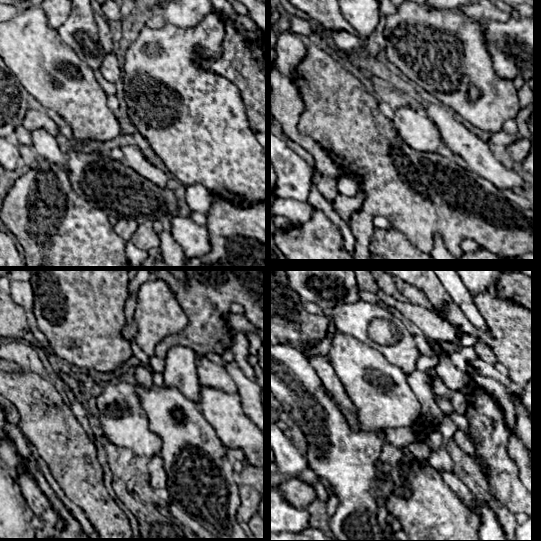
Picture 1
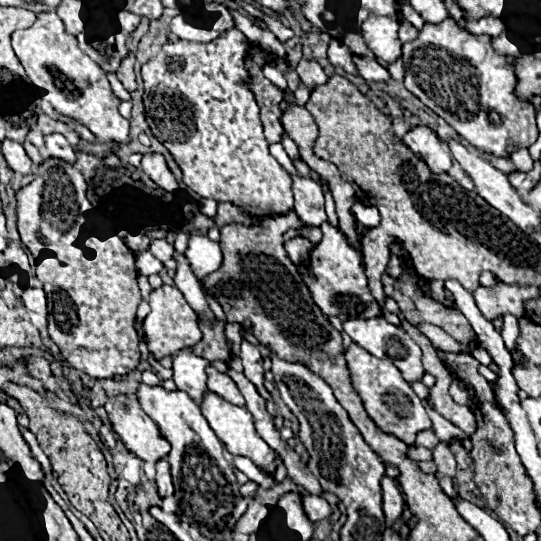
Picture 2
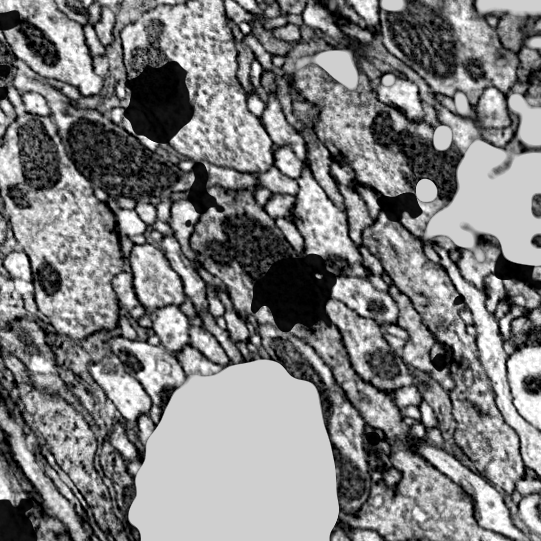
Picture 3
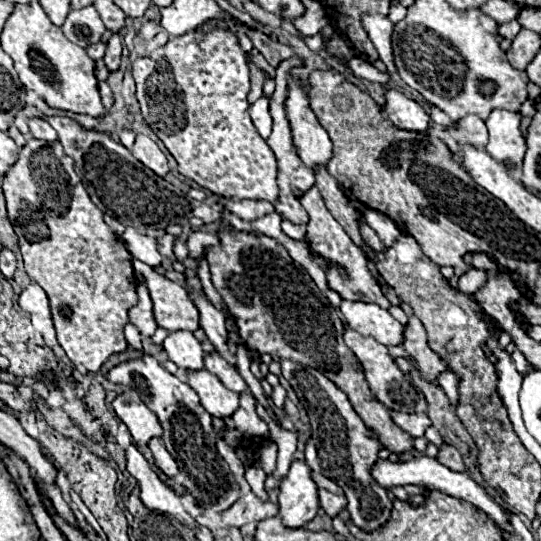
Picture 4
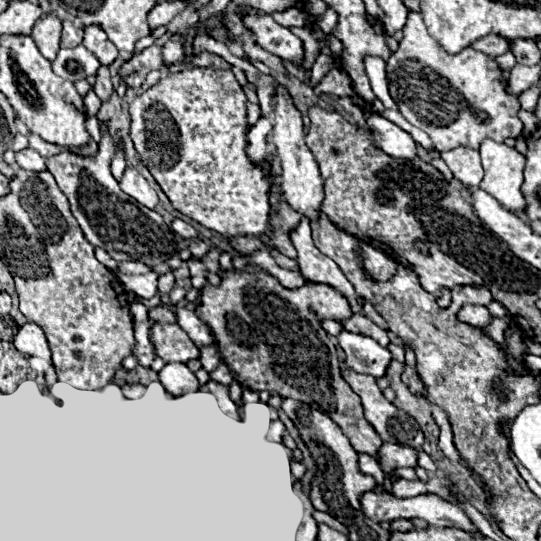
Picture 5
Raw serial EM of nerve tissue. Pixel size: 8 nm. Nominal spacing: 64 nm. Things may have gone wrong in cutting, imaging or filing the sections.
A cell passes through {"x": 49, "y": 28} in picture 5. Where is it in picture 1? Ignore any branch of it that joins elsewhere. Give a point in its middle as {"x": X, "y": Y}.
{"x": 58, "y": 9}

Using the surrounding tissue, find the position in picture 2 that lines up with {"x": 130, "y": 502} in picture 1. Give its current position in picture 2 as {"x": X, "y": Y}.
{"x": 135, "y": 513}

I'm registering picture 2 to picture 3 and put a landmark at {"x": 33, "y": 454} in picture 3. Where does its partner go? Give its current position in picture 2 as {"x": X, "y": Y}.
{"x": 49, "y": 491}

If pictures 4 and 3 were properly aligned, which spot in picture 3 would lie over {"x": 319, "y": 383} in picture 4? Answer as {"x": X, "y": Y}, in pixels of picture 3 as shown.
{"x": 303, "y": 355}

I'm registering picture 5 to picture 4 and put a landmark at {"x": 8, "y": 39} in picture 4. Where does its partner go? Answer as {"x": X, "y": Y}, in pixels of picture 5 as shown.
{"x": 1, "y": 76}

